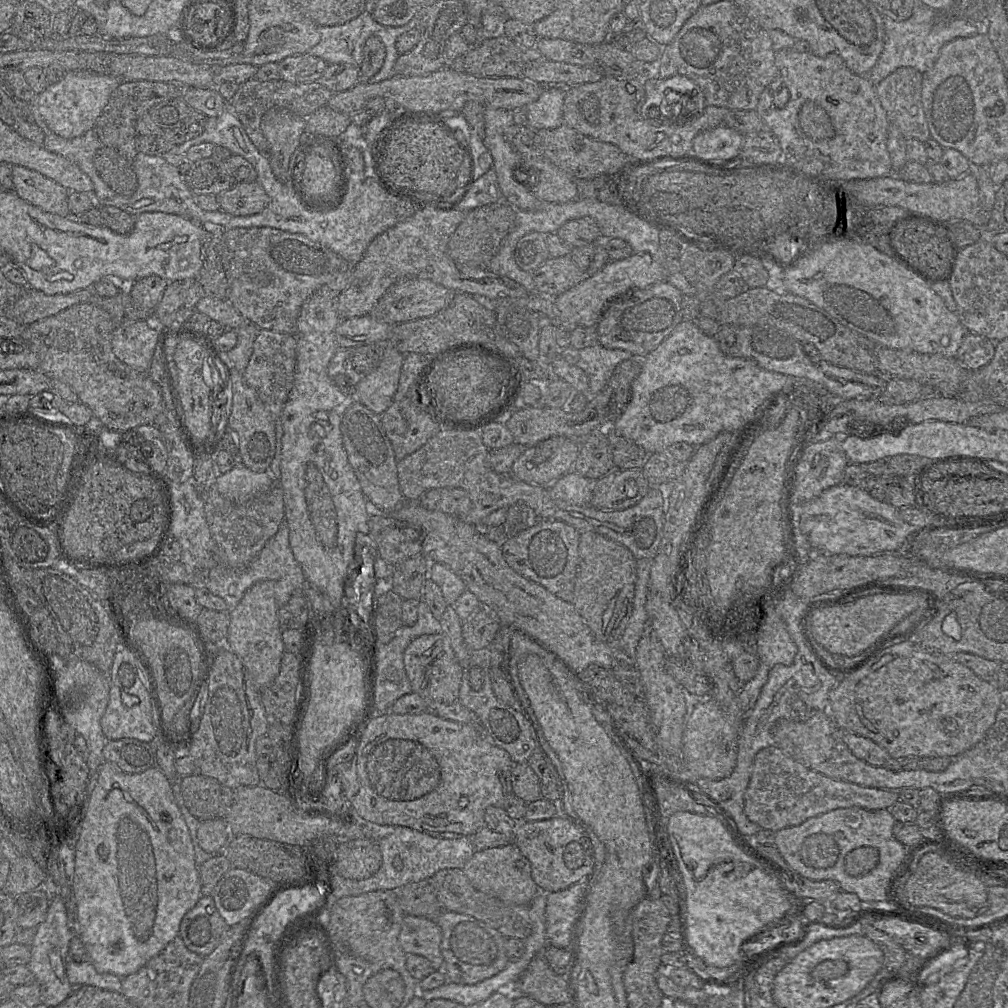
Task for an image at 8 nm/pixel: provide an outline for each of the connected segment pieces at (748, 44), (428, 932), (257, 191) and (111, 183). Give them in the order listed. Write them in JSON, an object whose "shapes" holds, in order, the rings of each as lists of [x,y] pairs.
{"shapes":[[[[719,1],[710,5],[700,6],[699,9],[685,22],[671,43],[662,47],[662,52],[657,64],[654,66],[654,74],[662,79],[673,76],[684,76],[692,80],[704,94],[706,105],[724,107],[729,110],[755,110],[759,97],[763,90],[776,78],[775,51],[772,48],[768,31],[756,25],[733,1]]],[[[412,915],[404,916],[399,933],[401,948],[406,955],[426,958],[434,971],[442,971],[441,940],[441,929],[434,921]]],[[[256,182],[236,183],[217,197],[220,211],[233,216],[250,216],[262,212],[270,198]]],[[[111,147],[98,149],[93,164],[99,178],[115,196],[130,197],[138,187],[136,174],[125,155]]]]}

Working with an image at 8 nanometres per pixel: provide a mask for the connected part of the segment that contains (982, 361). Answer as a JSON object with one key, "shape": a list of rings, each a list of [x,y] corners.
{"shape":[[[968,332],[956,354],[965,367],[976,370],[987,365],[994,357],[996,344],[985,336]]]}

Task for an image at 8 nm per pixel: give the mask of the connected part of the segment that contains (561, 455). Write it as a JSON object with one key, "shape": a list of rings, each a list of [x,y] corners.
{"shape":[[[553,436],[527,447],[513,463],[510,474],[528,484],[550,487],[573,470],[578,453],[578,441]]]}

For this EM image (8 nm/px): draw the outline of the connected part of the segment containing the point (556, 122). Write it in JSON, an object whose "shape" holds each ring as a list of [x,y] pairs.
{"shape":[[[545,86],[539,98],[522,108],[525,125],[533,130],[555,128],[563,124],[565,87]]]}

